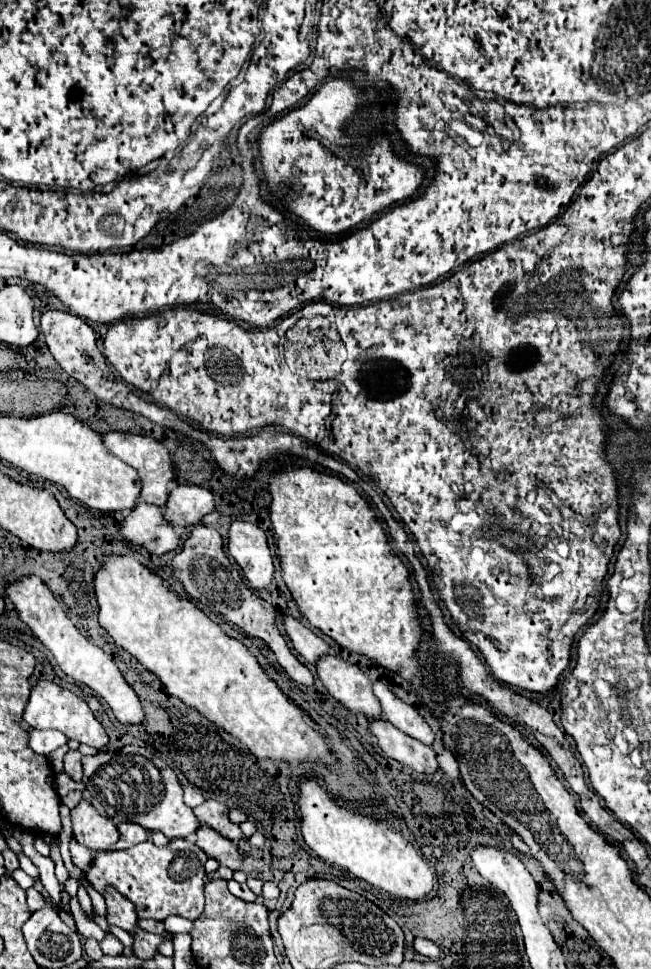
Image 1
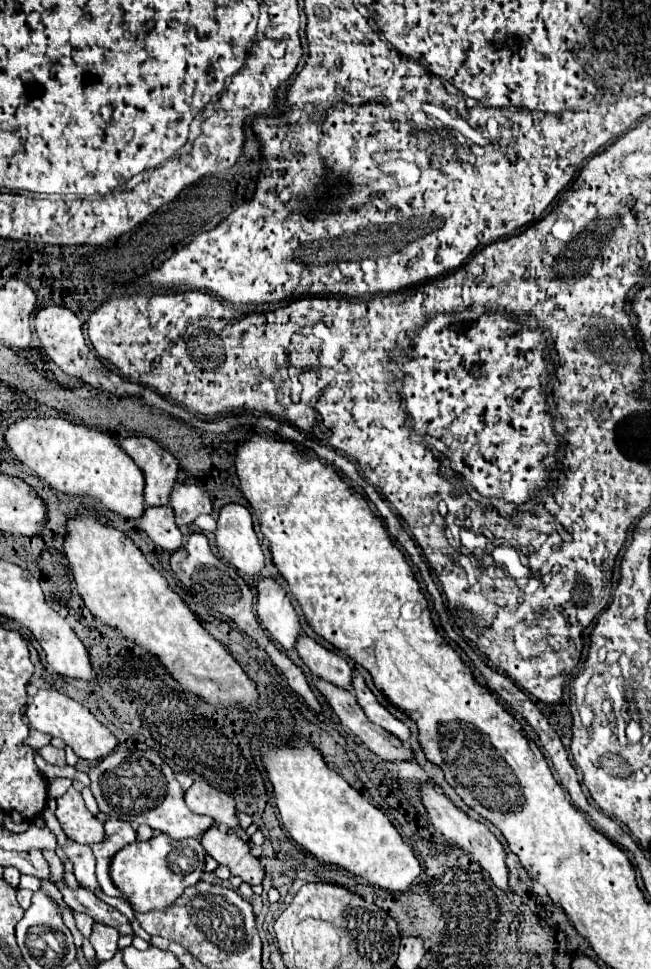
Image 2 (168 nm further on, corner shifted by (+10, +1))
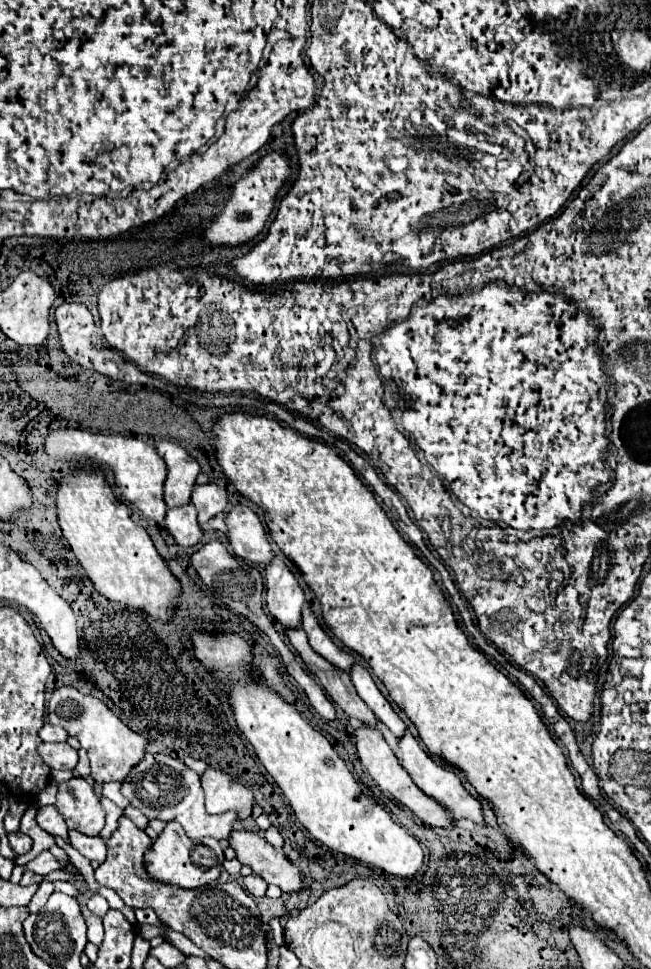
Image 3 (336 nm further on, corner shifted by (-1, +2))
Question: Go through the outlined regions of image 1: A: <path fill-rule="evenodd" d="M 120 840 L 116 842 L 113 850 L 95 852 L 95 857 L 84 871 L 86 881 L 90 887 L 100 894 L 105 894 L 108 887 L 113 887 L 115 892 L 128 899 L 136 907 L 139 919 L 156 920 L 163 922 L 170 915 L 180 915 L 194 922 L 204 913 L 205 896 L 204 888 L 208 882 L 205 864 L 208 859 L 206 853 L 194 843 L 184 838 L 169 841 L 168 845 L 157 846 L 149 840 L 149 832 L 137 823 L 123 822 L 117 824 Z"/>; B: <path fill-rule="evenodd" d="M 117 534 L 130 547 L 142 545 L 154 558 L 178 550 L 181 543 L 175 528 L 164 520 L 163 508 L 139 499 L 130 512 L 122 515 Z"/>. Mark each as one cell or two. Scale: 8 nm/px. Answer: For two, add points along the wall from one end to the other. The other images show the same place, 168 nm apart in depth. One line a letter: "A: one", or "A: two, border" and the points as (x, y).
A: two, border (149, 840), (143, 840), (123, 849), (113, 850)
B: one

